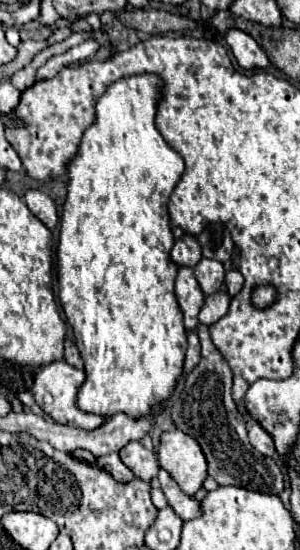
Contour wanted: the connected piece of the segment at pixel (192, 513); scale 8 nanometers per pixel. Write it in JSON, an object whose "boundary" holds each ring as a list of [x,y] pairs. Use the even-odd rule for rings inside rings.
{"boundary":[[[159,469],[159,481],[161,481],[161,489],[169,501],[169,507],[183,519],[183,521],[189,521],[189,519],[195,519],[201,515],[201,507],[199,507],[199,501],[195,501],[191,495],[185,495],[179,485],[171,479],[171,475],[165,471],[165,469]]]}

